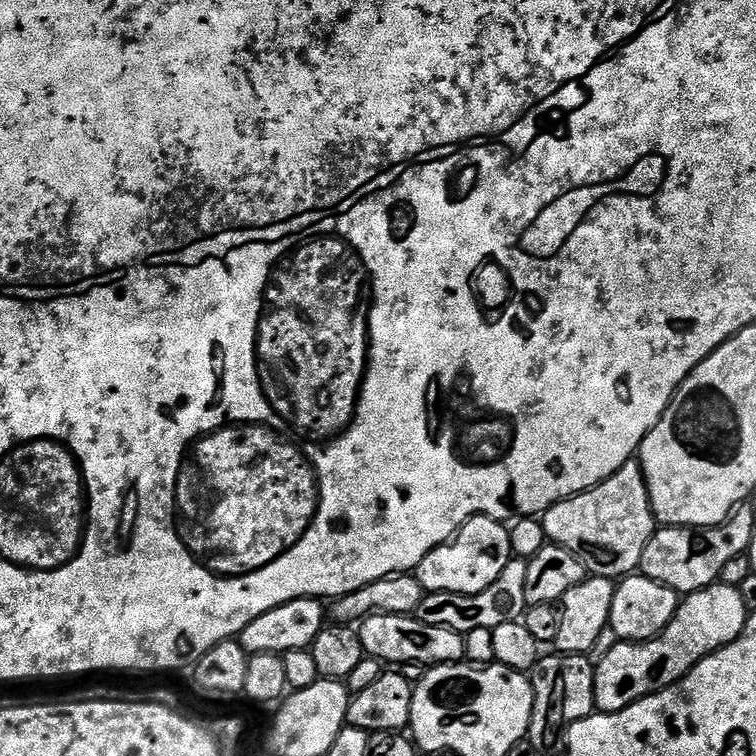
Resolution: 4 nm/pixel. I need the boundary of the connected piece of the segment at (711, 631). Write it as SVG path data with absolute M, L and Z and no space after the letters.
M722 583L711 584L681 599L672 621L653 640L617 642L606 658L595 661L596 708L600 712L617 712L681 678L702 658L734 642L742 634L749 612L742 602L739 588Z

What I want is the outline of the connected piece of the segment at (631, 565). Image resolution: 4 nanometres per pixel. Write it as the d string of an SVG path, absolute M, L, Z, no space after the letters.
M636 462L622 466L622 470L618 470L606 482L550 506L542 514L542 523L549 541L575 554L583 562L585 573L604 576L611 581L627 578L639 569L642 550L646 550L646 542L650 542L658 527L656 515L650 506L644 475Z

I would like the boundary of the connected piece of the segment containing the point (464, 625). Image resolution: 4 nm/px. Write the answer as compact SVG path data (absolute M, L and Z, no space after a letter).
M519 558L509 560L506 570L494 578L486 590L478 590L478 594L450 594L449 592L425 592L422 602L414 613L416 619L426 622L426 626L442 626L446 630L454 630L461 634L470 634L474 630L492 630L506 622L520 620L526 602L526 570L528 561Z

